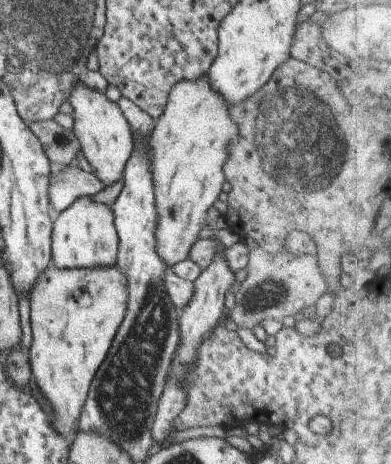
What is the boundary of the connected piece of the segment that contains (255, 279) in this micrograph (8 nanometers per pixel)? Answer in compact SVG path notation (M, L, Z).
M250 250L250 258L247 260L246 278L232 289L235 304L226 310L224 318L232 320L240 328L251 329L266 318L280 321L286 316L302 312L308 306L315 306L320 296L327 295L327 280L314 256L295 257L282 250L279 253Z

